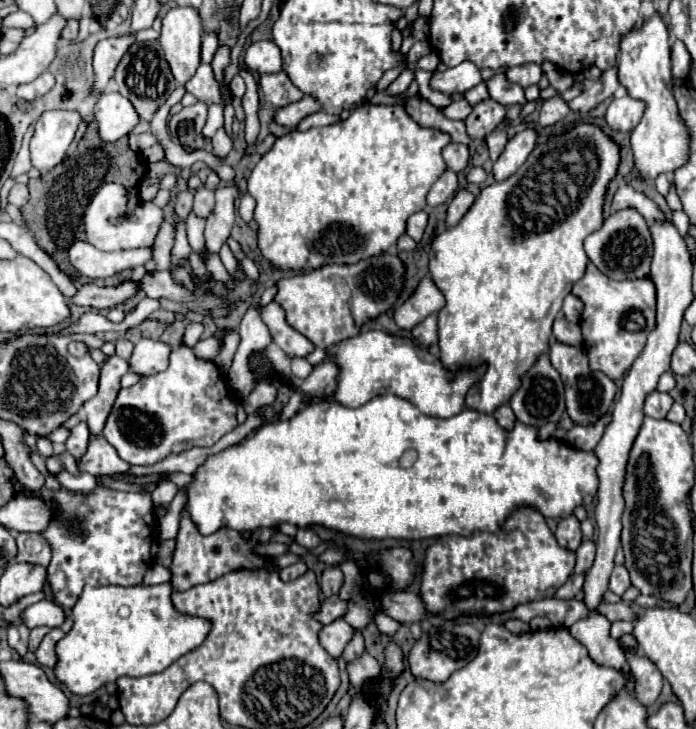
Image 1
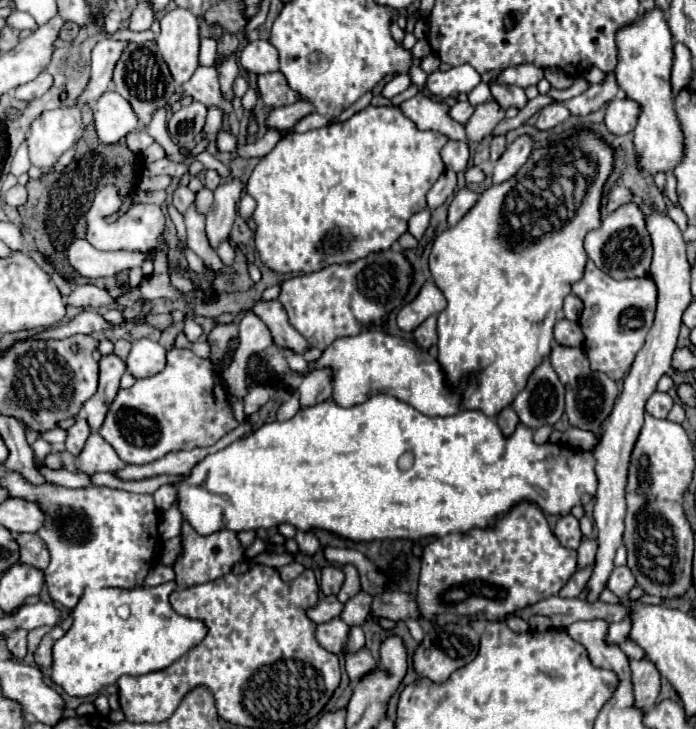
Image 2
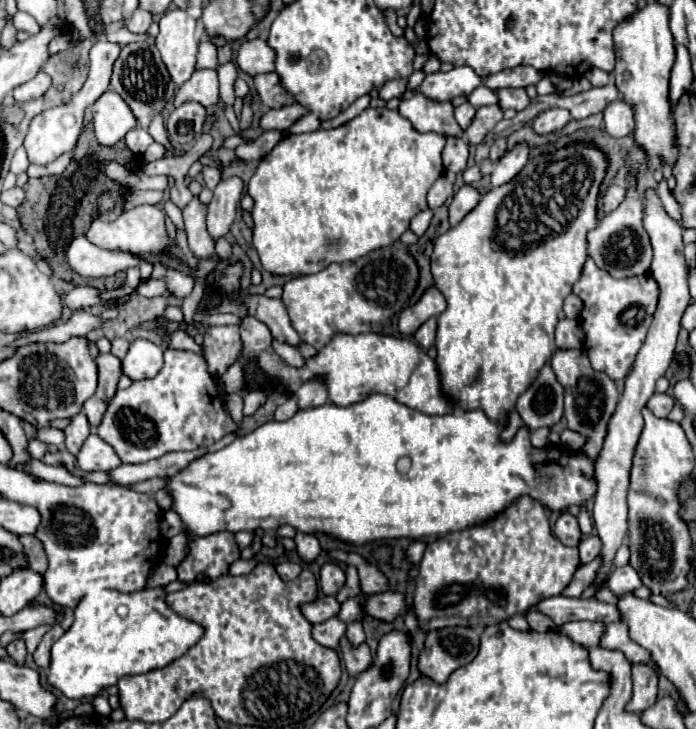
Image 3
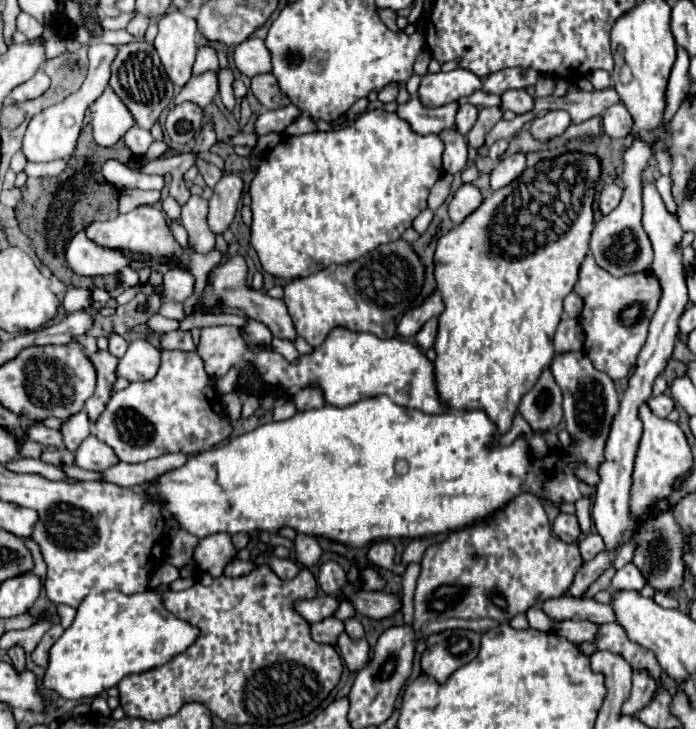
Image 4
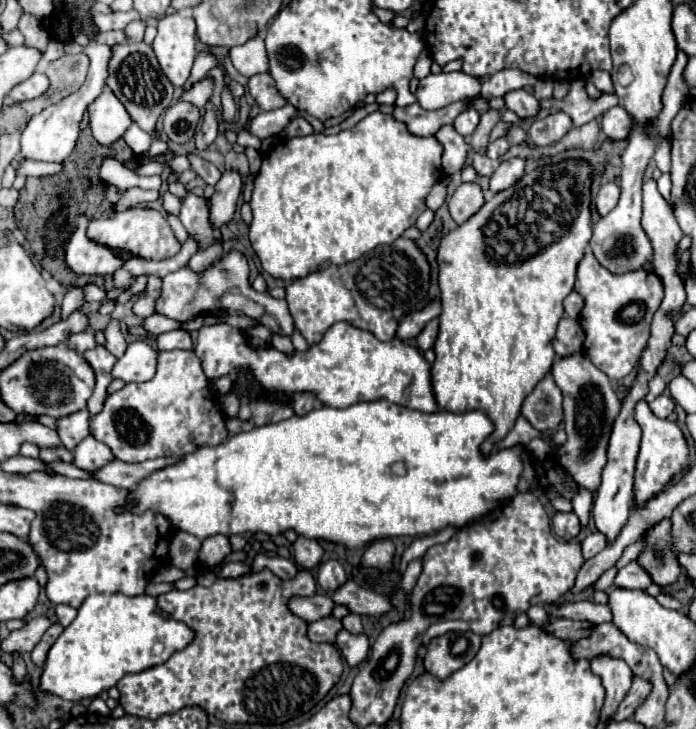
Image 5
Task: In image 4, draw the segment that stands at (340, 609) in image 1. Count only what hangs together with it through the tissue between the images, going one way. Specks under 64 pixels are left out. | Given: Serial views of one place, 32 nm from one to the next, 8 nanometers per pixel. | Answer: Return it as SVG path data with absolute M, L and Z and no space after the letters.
M320 594L312 600L296 600L294 602L294 610L310 624L314 622L320 622L328 616L334 614L334 610L338 608L336 604L336 598L334 596L328 596L328 594Z

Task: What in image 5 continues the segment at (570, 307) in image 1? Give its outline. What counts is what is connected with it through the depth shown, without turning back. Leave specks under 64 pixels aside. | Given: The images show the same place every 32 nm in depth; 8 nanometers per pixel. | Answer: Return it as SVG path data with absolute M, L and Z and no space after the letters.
M570 292L570 294L564 298L564 312L566 312L566 316L578 318L582 306L584 306L584 298L582 298L578 292Z

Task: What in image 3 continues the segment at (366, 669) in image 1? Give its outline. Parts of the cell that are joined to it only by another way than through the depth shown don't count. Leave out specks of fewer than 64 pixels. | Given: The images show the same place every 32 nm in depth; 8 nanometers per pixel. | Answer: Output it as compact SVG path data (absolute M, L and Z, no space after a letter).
M342 638L340 654L344 658L344 664L346 664L346 670L350 672L350 676L358 676L364 668L368 668L368 664L372 664L372 656L370 656L366 642L360 646L352 646L348 642L348 638Z

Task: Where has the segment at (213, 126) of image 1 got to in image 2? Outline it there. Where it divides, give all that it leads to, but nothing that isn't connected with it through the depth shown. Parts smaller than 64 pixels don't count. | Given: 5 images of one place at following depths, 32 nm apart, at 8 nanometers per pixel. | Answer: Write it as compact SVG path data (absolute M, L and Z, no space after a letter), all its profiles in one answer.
M210 108L208 110L204 132L206 134L212 134L212 132L216 132L220 128L220 124L222 124L222 112L220 112L220 108Z

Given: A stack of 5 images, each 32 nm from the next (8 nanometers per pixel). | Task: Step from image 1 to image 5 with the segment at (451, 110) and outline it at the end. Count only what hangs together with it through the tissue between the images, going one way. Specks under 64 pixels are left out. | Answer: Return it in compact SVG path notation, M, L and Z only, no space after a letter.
M468 108L468 112L462 112L456 120L454 120L454 128L458 134L462 134L466 140L474 134L476 126L480 122L480 114L474 108Z

